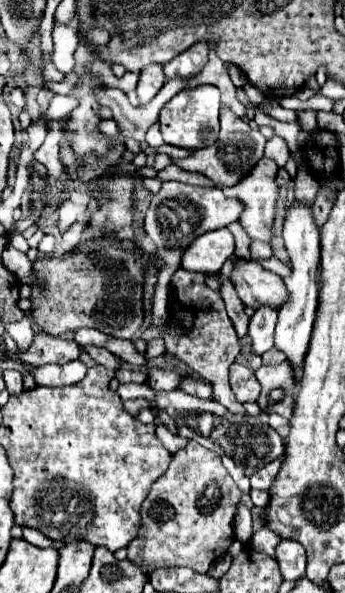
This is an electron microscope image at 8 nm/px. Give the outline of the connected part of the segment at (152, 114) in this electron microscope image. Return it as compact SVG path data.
M172 79L166 81L166 85L160 89L160 93L146 105L142 107L132 107L128 97L120 89L104 89L96 93L96 99L100 105L106 105L114 111L114 121L120 127L120 135L134 137L136 141L144 141L146 131L158 121L158 113L164 103L168 103L178 91L182 91L186 81L182 79Z

